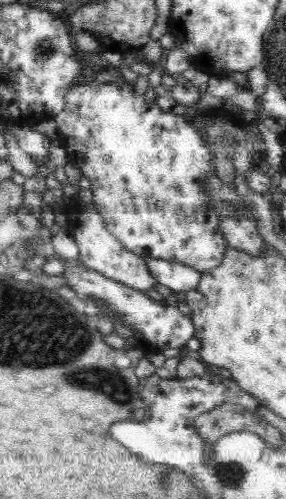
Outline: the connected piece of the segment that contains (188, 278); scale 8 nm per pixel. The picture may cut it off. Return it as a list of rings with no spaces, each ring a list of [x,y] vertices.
[[[146,259],[146,264],[149,265],[151,276],[154,276],[157,283],[167,286],[174,292],[193,292],[202,279],[201,271],[179,262]]]

